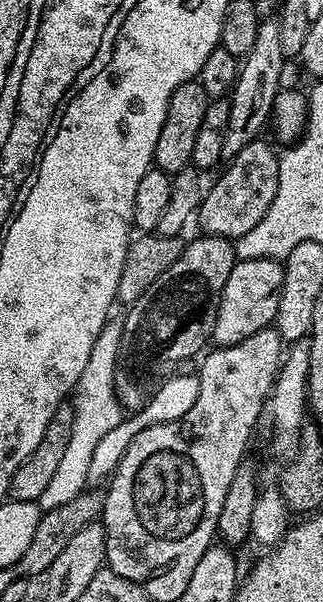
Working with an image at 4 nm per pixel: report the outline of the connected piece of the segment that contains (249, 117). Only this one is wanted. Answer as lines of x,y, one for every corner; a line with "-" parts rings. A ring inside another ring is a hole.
262,19
259,35
255,38
255,46
243,57
237,73
237,81
233,87
229,101
229,117
225,127
225,141
223,142
223,157
231,158
243,150
250,142
262,135
265,124
270,123
273,114
273,103
282,86
279,74
283,74
286,56
283,54
282,39
279,38
280,23
276,19

